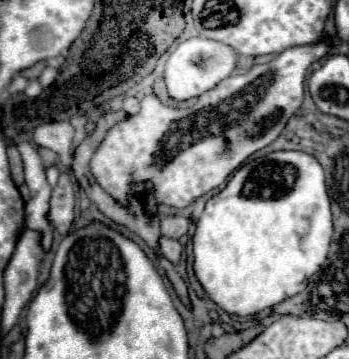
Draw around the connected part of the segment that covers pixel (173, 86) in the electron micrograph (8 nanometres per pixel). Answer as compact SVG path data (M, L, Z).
M189 38L181 42L177 50L169 56L165 66L165 84L175 100L189 100L199 96L201 92L207 92L209 88L215 88L221 80L231 76L235 68L237 68L237 56L235 50L229 48L227 44L209 38Z

